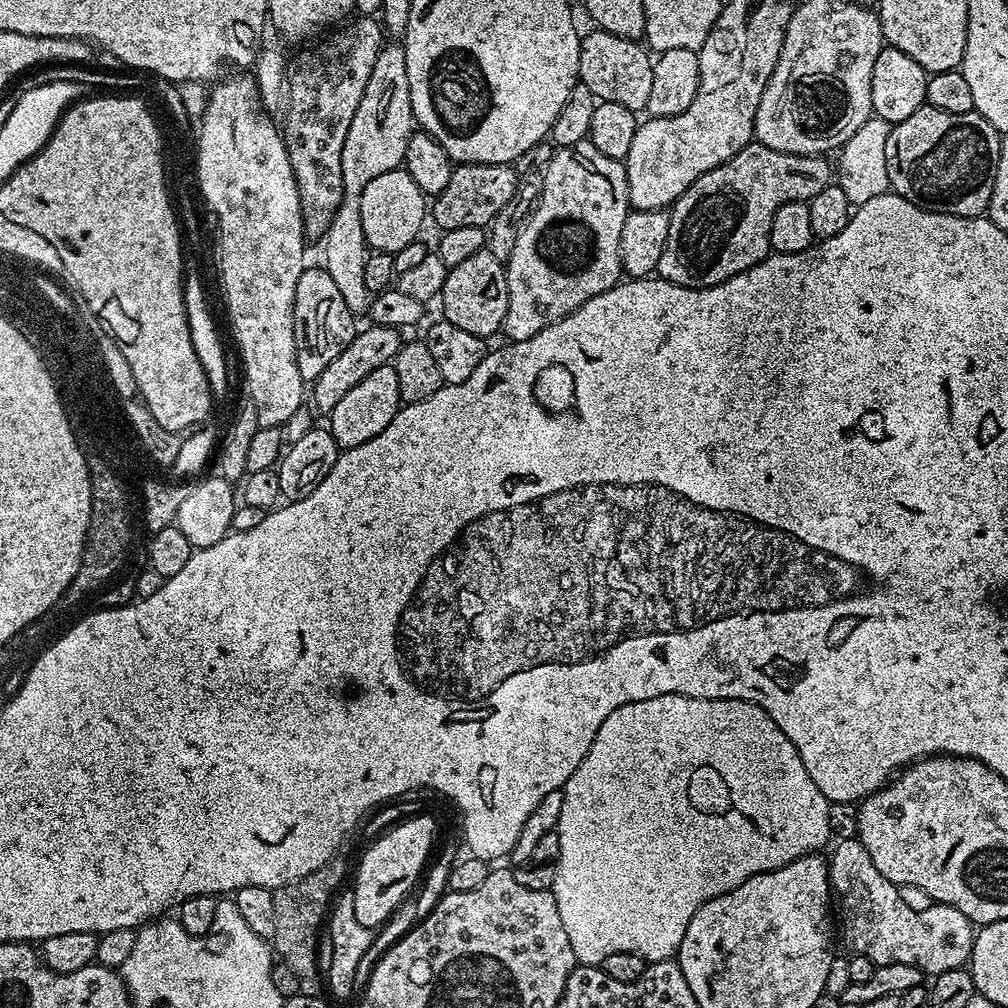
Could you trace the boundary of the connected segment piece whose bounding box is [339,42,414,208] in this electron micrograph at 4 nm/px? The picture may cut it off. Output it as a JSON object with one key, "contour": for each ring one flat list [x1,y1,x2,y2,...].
{"contour":[[390,43,381,47,371,67,370,79,346,134,342,148,343,196,339,203,342,208,361,208,364,187,379,175,403,165,406,143,414,131,405,50,401,43]]}

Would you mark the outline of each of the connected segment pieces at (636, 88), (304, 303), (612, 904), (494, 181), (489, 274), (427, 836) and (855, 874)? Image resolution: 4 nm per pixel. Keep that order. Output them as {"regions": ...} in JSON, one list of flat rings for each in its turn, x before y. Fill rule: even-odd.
{"regions":[[[592,30,580,42,580,78,597,98,597,101,618,102,626,110,640,114,650,102,650,85,654,82,654,63,649,49,643,43,628,40,618,34]],[[324,266,305,267,298,278,298,290,294,290,294,346,298,358,298,374,306,382,314,382,357,334,354,313,346,306,340,291]],[[662,694,658,698,646,698,646,702,618,706,618,710,598,726,598,734,594,734,594,742,590,742,586,758,578,762,578,770,570,774,562,791,564,814,558,818,555,831,562,855,556,863,554,891,558,914,562,914,566,934,572,938,572,949,580,962,602,962,610,958,610,954,623,952,638,954,645,962,673,959,680,951,682,934,686,934,690,918,694,918,697,910,710,902,710,898,718,898,734,890,734,886,742,886,746,878,778,870,798,858,819,853,820,847,829,843,828,835,832,832,833,809,822,790,814,786,814,778,806,774,806,766,794,742,778,730,774,718,770,718,766,710,745,700,707,700,682,694]],[[456,164,450,182,434,197,430,204,430,220,449,232,458,226,478,226,487,229,492,219,514,198,518,175,512,164]],[[481,250,448,269,448,277,438,297,439,303,444,303,443,319,454,322,454,326,475,336,491,338,495,332,499,333,504,327,508,309,505,267,505,261]],[[416,816,413,820,402,821,397,828,378,837,365,850,364,857,356,868,356,885,351,889,354,894,354,914,358,917,358,922,362,922,362,926,379,929,417,887,433,855,432,839,435,836,435,822,428,816]],[[855,838,840,840,833,843,832,856,828,861,828,886,834,897,834,908,840,911,838,916,838,932,844,935,844,944,849,953,870,958,877,966,882,964,901,964,914,966,920,972,935,978,946,970,965,967,972,958,972,942,974,925,962,914,962,910,954,910,954,906,946,906,935,902,929,903,929,908,911,908,904,901,905,893,897,885,891,884,882,873,874,867,866,846]]]}

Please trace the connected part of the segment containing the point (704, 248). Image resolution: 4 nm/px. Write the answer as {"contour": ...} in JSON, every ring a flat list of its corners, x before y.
{"contour":[[758,143,747,144,742,150,738,150,738,154,734,154,724,164,719,164,714,170,710,170,706,174,702,174,681,194,678,199,673,202,668,212,670,218,670,234,666,234,666,246,662,246,662,258,658,258,658,266,655,275,659,279,666,282,674,282,678,286,686,286,687,288,713,288,715,284,726,282,730,278,734,278,734,274,742,274,742,270,750,270,750,266,754,266,758,262,762,262,770,255,768,246,768,235,770,234,770,222,774,222,774,210,778,210,778,206,782,206,786,202,794,202,795,200,803,200,805,202,811,200,814,194,818,194,818,190,822,190,827,184,833,183,834,168,827,164,824,156,795,156,794,154,782,154,778,150,770,150,770,146,762,146]]}

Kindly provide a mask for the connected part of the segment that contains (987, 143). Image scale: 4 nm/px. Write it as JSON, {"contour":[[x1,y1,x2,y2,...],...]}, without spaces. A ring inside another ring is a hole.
{"contour":[[928,103,892,125,886,138,889,189,920,208,951,216,983,216,998,170,1001,133,976,111,946,114]]}

